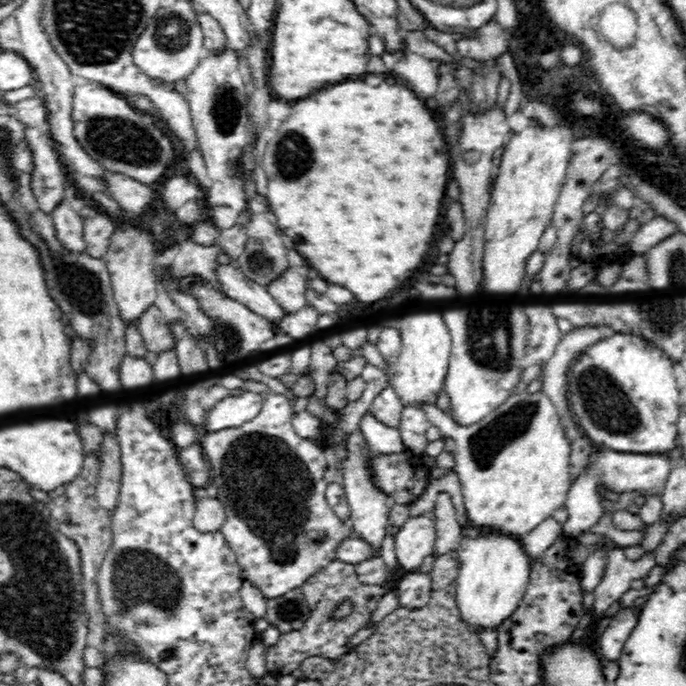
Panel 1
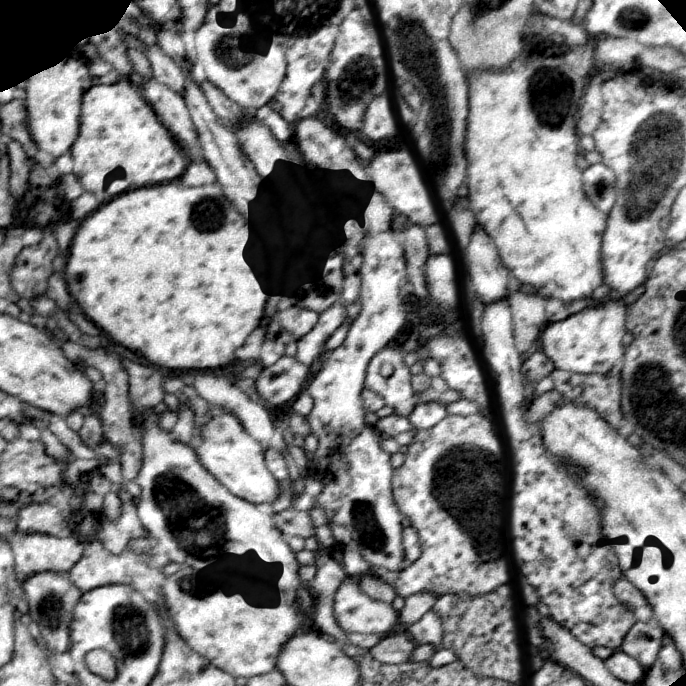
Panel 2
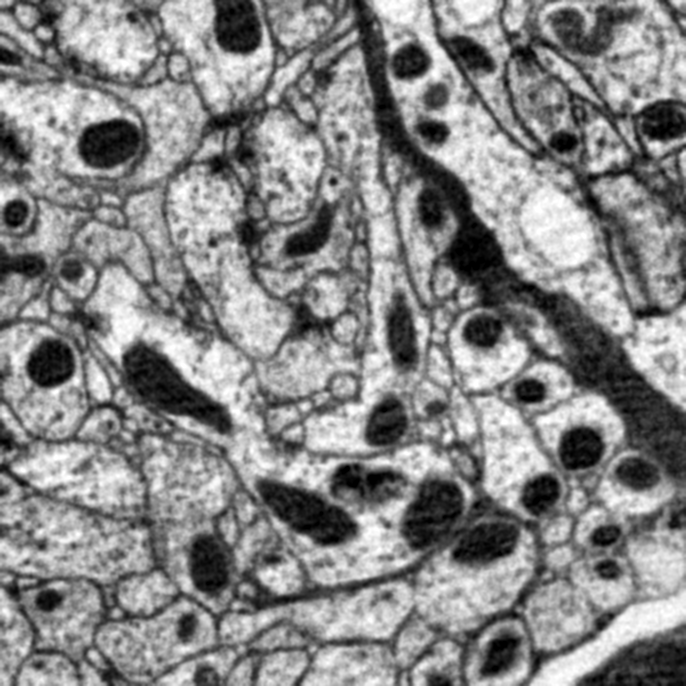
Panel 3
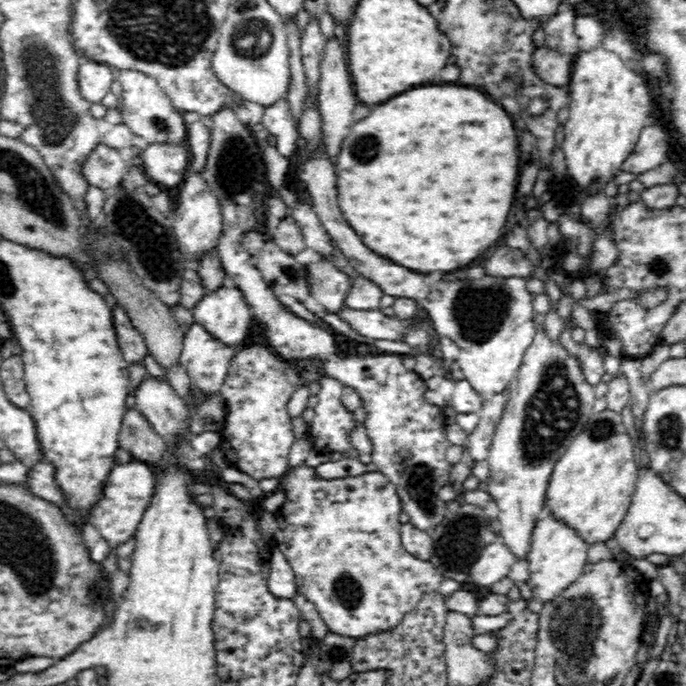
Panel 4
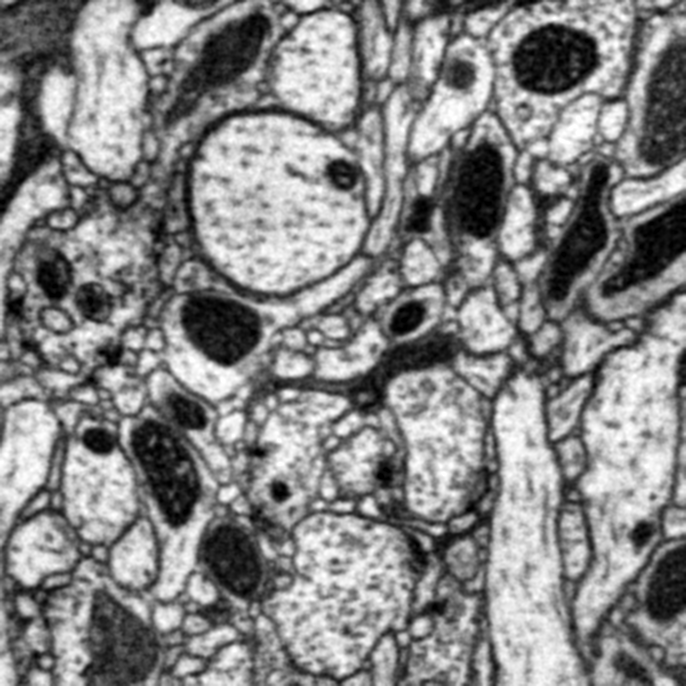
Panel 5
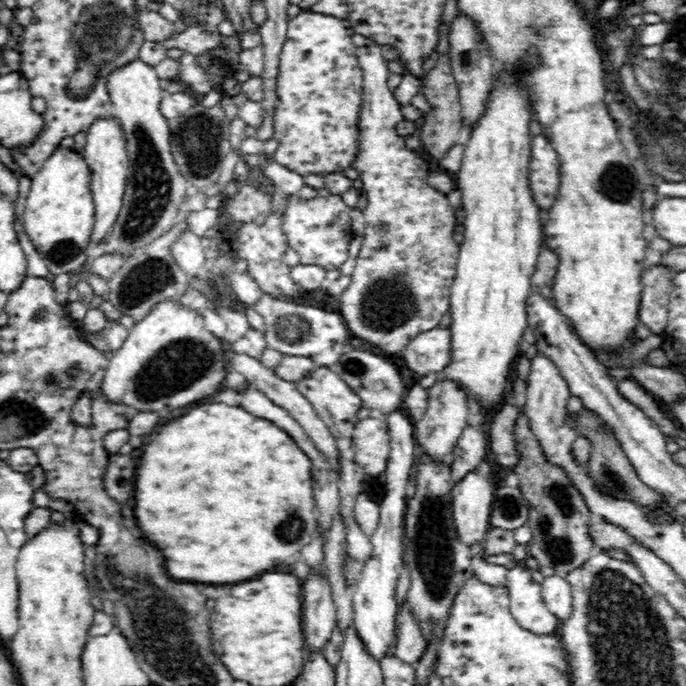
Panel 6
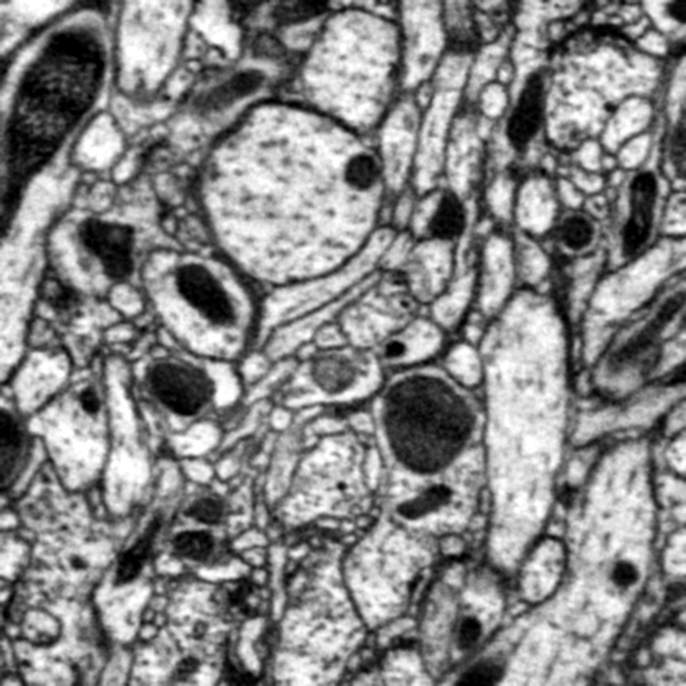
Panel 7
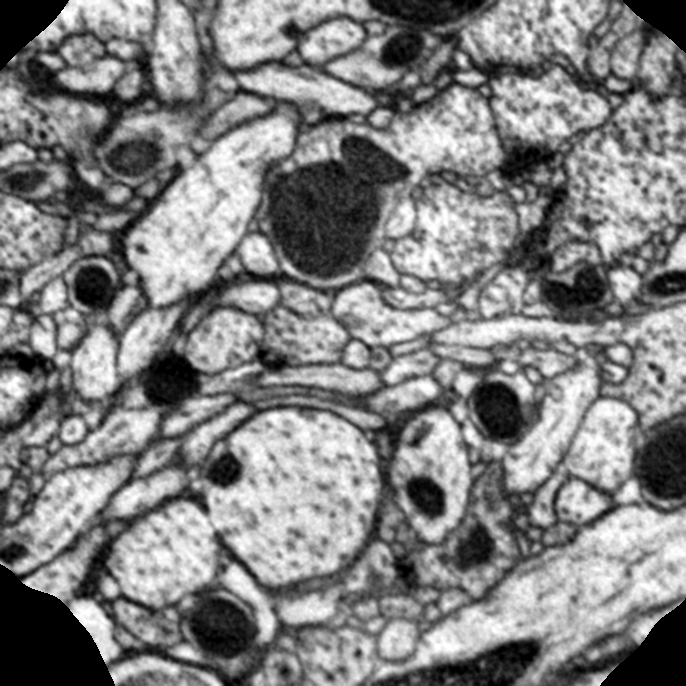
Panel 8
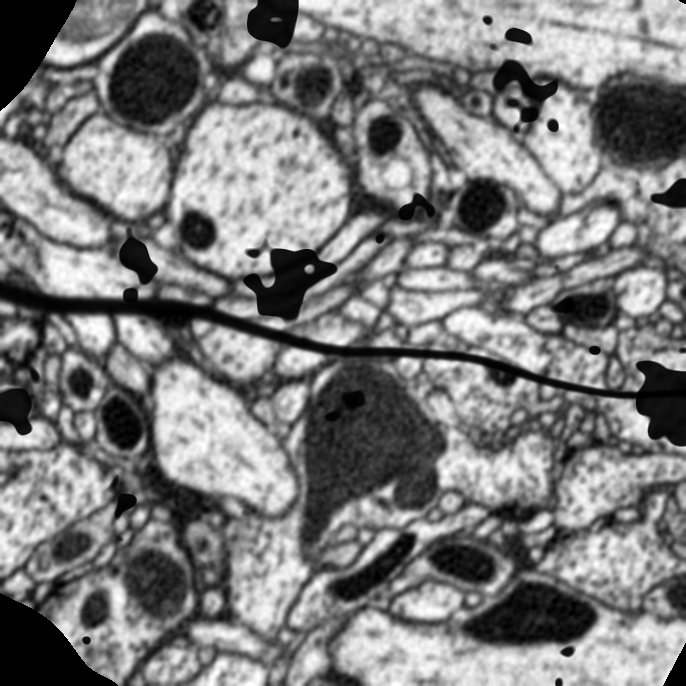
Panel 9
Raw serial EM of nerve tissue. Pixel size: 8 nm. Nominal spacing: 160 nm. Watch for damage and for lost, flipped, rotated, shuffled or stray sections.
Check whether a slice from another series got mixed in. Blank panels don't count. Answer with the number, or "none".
3

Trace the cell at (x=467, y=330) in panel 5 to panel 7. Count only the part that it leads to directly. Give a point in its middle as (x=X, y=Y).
(x=497, y=277)

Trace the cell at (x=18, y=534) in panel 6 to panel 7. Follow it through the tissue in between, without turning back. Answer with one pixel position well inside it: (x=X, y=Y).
(x=100, y=144)

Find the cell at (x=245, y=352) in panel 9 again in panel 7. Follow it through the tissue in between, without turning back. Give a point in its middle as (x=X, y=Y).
(x=431, y=266)

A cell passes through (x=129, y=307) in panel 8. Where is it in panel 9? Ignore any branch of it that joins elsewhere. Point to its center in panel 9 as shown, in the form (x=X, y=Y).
(x=134, y=378)

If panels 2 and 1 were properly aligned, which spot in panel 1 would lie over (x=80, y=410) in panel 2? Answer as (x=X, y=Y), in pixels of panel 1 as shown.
(x=516, y=233)

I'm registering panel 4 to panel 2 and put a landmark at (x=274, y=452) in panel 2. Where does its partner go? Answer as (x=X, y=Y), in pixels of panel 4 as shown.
(x=455, y=382)

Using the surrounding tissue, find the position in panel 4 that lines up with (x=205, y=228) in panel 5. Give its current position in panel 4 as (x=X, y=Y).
(x=500, y=204)

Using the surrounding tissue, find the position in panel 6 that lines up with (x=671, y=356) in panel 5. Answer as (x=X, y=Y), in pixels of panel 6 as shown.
(x=630, y=367)

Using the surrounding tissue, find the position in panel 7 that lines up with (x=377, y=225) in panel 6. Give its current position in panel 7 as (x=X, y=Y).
(x=394, y=486)

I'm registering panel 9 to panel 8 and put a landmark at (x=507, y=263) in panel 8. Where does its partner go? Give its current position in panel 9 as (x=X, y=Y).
(x=526, y=353)

